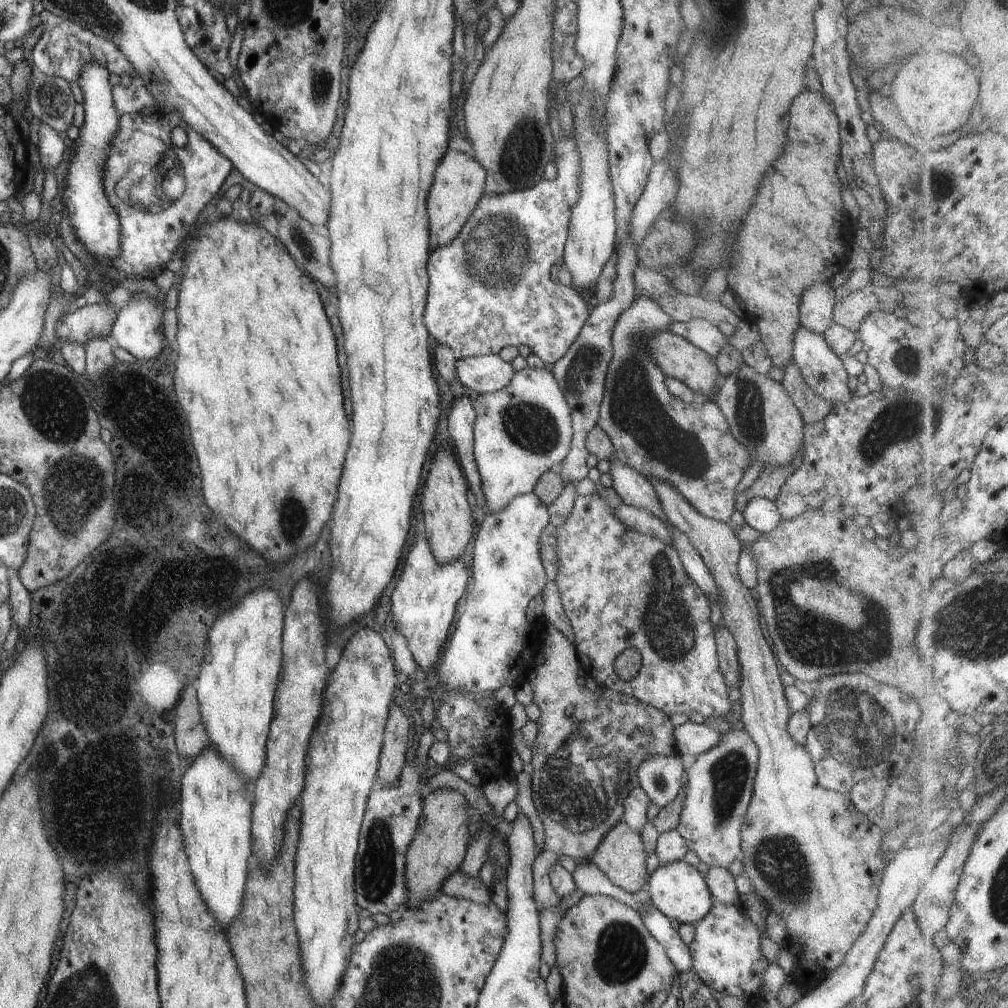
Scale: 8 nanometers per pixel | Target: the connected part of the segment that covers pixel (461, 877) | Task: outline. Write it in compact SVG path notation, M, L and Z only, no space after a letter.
M459 869L445 878L442 882L441 892L437 892L437 896L440 893L458 899L465 899L472 903L485 904L489 901L489 888L479 880L478 876L471 878Z

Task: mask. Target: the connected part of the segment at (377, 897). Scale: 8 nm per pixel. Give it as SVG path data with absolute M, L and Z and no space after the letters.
M415 760L405 761L400 775L392 783L386 787L372 788L366 798L354 856L354 893L359 908L365 908L370 914L387 915L391 910L405 908L408 898L404 880L406 848L413 838L422 811L422 798L426 792L426 782L419 780L420 775L423 777L422 768L417 766Z

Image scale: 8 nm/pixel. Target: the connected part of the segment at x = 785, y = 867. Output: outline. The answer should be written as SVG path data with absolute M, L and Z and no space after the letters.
M647 477L647 478L650 480L650 483L653 485L654 491L656 492L657 498L659 499L659 502L661 503L662 511L665 513L667 520L675 528L677 528L677 530L680 530L683 534L685 534L685 536L688 536L689 542L693 545L693 548L700 554L700 557L702 558L702 561L705 563L707 570L711 573L713 582L716 584L716 587L717 587L717 592L718 592L718 602L717 603L722 612L719 622L731 633L731 636L733 636L733 638L735 639L735 642L736 642L736 653L738 656L738 663L739 663L739 668L740 668L740 684L739 684L738 688L739 688L739 692L741 695L739 697L739 700L741 703L739 725L749 733L750 739L755 743L755 746L757 747L757 750L758 750L756 771L754 774L754 781L752 784L752 795L751 795L748 807L746 808L746 813L744 814L744 817L743 817L743 820L742 820L742 823L740 826L740 852L741 852L741 854L740 854L739 858L740 858L741 862L743 863L742 872L745 873L745 876L747 876L747 878L749 878L749 882L751 883L752 889L754 890L753 893L755 893L757 896L759 896L759 898L761 898L761 900L763 900L763 902L765 902L765 905L767 906L767 908L769 908L769 912L773 912L773 913L781 916L781 918L785 921L785 932L787 932L787 940L788 940L788 943L787 943L788 945L786 946L786 949L790 954L792 954L794 956L794 959L795 959L794 967L793 967L791 973L789 974L789 976L787 976L787 978L789 978L789 980L793 981L795 984L798 984L800 986L801 990L803 990L803 992L805 992L805 991L808 991L810 988L816 987L820 983L820 980L830 970L833 970L836 966L839 966L839 963L842 961L842 958L845 956L845 953L849 950L849 948L851 948L853 941L861 934L861 932L863 932L863 929L865 928L867 921L871 918L872 912L873 912L873 910L875 910L875 907L877 906L877 897L878 897L880 880L882 879L882 872L884 871L884 868L886 867L885 862L883 860L881 860L881 858L879 856L879 842L882 841L881 838L883 837L882 830L879 830L879 828L877 828L876 824L871 823L867 819L865 814L860 813L855 807L853 807L852 804L849 802L849 799L846 795L841 794L840 792L837 792L837 791L832 791L831 789L824 789L822 786L819 786L819 783L817 782L817 779L816 779L816 774L814 773L813 763L811 762L809 753L803 748L803 746L801 746L800 744L797 744L789 736L789 733L786 731L786 724L787 724L788 718L790 717L791 712L789 710L789 707L788 707L785 695L784 695L783 684L781 684L781 680L779 679L780 674L777 671L777 663L775 664L775 658L773 658L773 652L771 651L771 648L769 648L769 644L767 644L767 642L765 641L765 638L763 637L763 634L761 633L761 628L759 628L759 625L761 625L761 624L759 624L759 622L761 622L761 618L760 618L760 614L758 613L758 608L756 607L756 602L753 601L753 598L751 597L751 592L749 591L749 589L741 582L740 578L738 577L737 563L738 563L738 556L740 555L740 551L741 551L741 543L738 541L738 538L735 536L735 533L733 531L731 531L728 524L722 523L721 521L716 521L716 520L704 517L702 514L699 514L695 510L695 508L693 508L687 502L687 500L685 500L685 498L683 498L681 496L681 494L679 494L676 491L676 488L673 488L668 482L657 480L657 479L651 479L650 477Z

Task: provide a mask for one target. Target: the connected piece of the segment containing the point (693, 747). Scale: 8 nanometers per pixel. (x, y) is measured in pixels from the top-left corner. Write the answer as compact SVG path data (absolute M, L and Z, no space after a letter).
M687 721L674 726L673 736L676 740L675 750L678 754L697 756L717 744L721 735L703 723Z

